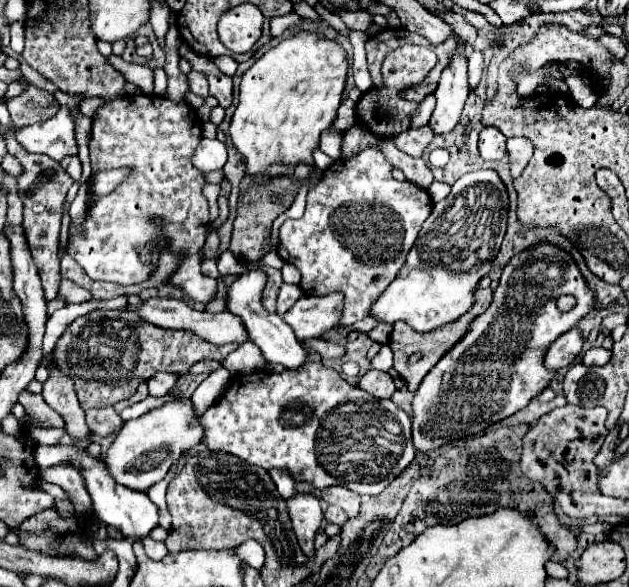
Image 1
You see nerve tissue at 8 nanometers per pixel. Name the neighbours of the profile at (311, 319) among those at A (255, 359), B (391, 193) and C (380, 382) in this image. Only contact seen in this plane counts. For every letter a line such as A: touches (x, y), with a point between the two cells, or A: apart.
A: apart
B: touches (329, 293)
C: apart

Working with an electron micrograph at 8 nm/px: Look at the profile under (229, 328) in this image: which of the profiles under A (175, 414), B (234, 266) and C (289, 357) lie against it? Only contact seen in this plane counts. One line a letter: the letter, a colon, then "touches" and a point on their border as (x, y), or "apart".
A: apart
B: apart
C: touches (241, 320)

